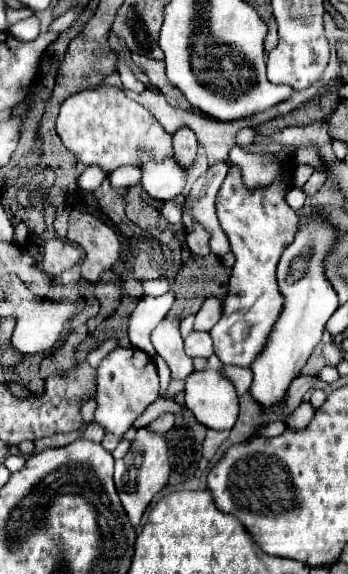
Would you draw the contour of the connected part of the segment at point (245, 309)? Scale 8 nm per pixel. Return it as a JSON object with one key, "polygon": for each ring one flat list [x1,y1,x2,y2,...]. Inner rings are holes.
{"polygon":[[237,166,227,174,219,196,217,196,217,216,219,222,229,236,231,252,237,262,233,266,227,296,221,304,221,318,209,330,215,354,223,364,245,366,263,352,269,334,283,310,283,294,277,286,275,268,283,254,283,250,293,242,299,216,285,202,285,194,291,190,291,176,285,174,277,186,269,186,269,190,261,190,261,194,245,194,241,190,241,178,237,178]]}

